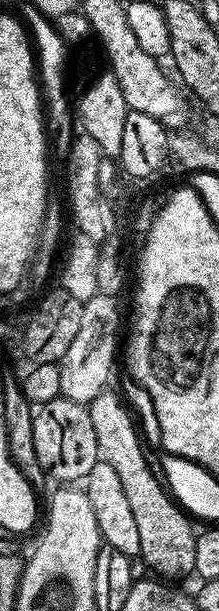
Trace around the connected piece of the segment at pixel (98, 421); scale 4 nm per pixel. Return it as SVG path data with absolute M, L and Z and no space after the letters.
M104 390L91 402L88 415L98 439L100 458L110 463L121 481L122 488L125 489L130 512L137 523L139 557L143 559L149 571L159 577L173 580L172 578L188 574L190 576L196 569L196 530L190 524L191 519L171 498L161 479L158 480L152 472L140 446L134 422L121 398L114 390Z

